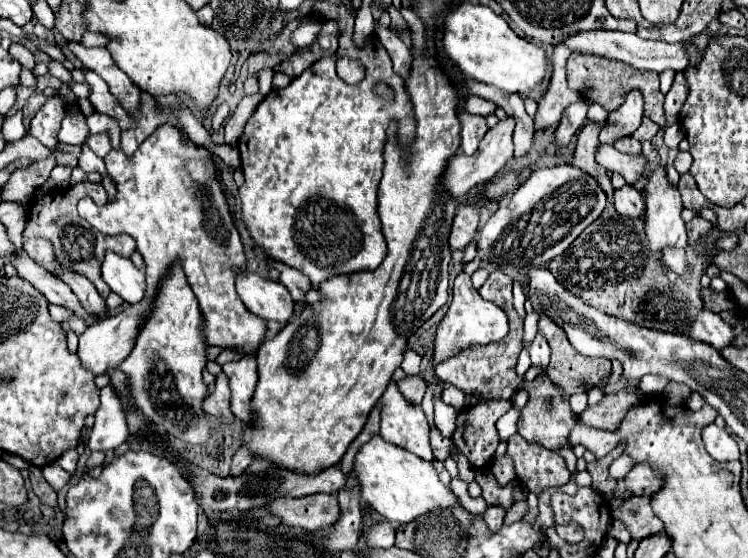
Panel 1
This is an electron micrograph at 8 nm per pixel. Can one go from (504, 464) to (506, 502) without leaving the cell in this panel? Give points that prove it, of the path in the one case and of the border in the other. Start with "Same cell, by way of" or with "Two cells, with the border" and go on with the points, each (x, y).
Two cells, with the border (492, 470), (494, 473), (495, 480), (499, 483), (499, 486), (505, 486), (505, 484), (508, 484), (511, 480), (516, 479)

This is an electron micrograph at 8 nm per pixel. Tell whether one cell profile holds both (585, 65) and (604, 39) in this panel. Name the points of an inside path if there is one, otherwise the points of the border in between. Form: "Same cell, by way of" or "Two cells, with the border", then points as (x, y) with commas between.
Two cells, with the border (572, 53), (620, 60), (620, 63), (630, 64), (636, 69), (659, 73)

